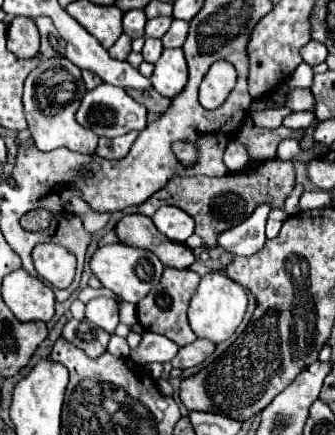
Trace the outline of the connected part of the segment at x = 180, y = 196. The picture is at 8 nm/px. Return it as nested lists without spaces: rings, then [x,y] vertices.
[[[267,159],[267,161],[261,161],[259,165],[249,165],[243,171],[227,173],[225,177],[175,177],[163,189],[151,195],[143,205],[139,205],[139,211],[151,217],[163,205],[175,205],[183,209],[195,219],[197,223],[195,233],[211,249],[217,245],[219,233],[223,233],[225,229],[231,229],[233,225],[243,223],[257,205],[269,203],[271,207],[281,209],[293,185],[295,185],[293,163],[281,161],[281,159],[271,159],[271,161]]]

